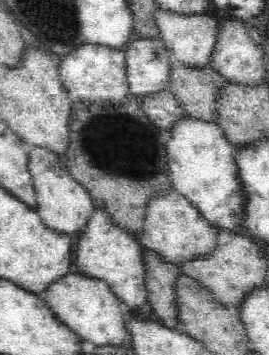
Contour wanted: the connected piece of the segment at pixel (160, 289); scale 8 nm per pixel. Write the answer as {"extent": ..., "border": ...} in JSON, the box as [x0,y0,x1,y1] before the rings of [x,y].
{"extent":[142,247,180,328],"border":[[[142,247],[142,260],[145,268],[145,289],[149,302],[160,318],[161,324],[178,328],[176,310],[176,278],[180,276],[178,267],[166,261],[154,250]]]}

